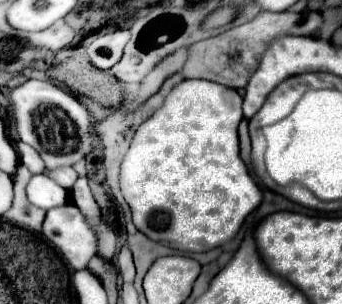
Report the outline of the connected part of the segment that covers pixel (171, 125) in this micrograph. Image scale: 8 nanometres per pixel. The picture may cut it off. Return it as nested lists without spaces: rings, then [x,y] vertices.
[[[183,80],[167,94],[163,106],[137,128],[121,164],[121,192],[139,232],[179,252],[207,252],[237,236],[245,218],[263,198],[239,158],[237,126],[241,120],[241,96],[233,88],[209,80]]]

